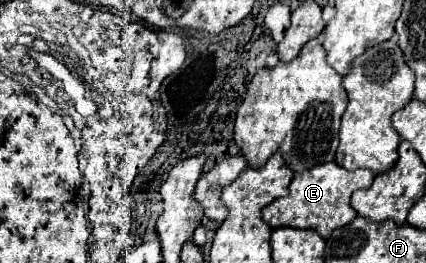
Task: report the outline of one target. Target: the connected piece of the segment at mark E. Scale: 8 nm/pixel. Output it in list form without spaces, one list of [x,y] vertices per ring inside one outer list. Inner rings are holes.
[[[334,162],[316,166],[312,170],[294,174],[290,184],[290,194],[284,198],[274,200],[262,210],[262,220],[270,228],[300,228],[300,230],[314,230],[322,238],[328,238],[334,228],[346,226],[356,218],[354,208],[350,206],[350,196],[356,190],[362,190],[366,186],[372,186],[374,172],[372,170],[344,170]]]

